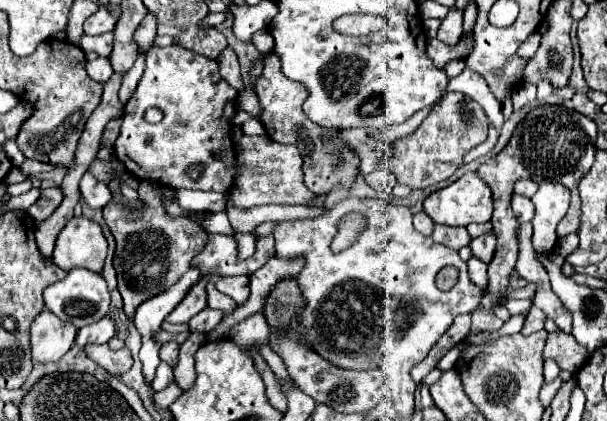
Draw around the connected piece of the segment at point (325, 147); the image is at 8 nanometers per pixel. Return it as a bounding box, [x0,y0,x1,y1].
[254,54,360,196]

